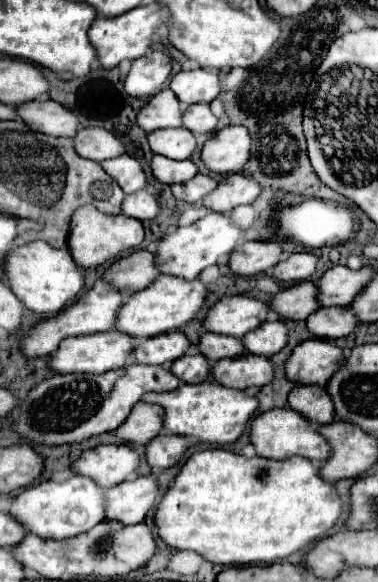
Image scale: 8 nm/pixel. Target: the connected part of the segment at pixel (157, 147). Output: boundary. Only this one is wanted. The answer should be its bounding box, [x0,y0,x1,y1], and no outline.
[148,128,196,160]

